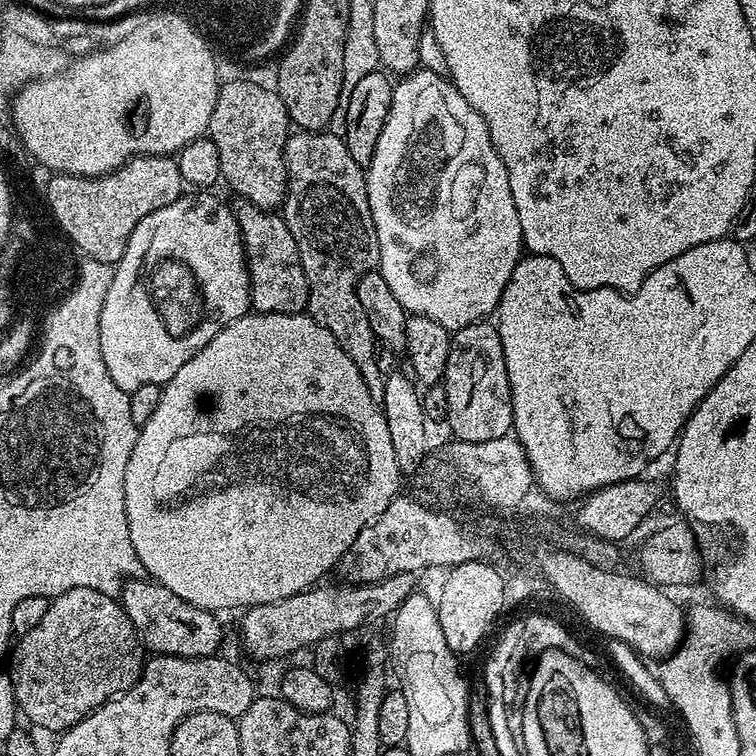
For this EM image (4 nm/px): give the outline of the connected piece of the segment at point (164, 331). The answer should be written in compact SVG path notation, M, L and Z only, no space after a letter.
M181 194L170 206L146 214L126 242L126 254L117 264L100 315L102 358L110 378L126 393L138 386L167 384L227 324L249 315L250 278L236 213L212 195L216 194Z

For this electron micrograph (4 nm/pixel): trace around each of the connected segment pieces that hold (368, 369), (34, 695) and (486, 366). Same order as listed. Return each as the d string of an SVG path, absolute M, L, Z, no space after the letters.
M328 130L293 131L284 147L284 161L288 171L288 192L284 195L282 215L290 234L294 234L298 258L302 258L302 270L308 283L307 315L318 321L334 337L338 346L342 346L344 353L360 367L366 386L373 397L378 398L384 392L384 376L375 368L378 341L370 330L370 322L356 293L360 276L373 271L379 262L378 236L367 200L365 169L354 162L354 158L350 158L350 150L346 150L343 139Z
M72 588L55 597L49 603L42 622L38 622L30 634L19 637L18 643L20 645L14 648L16 673L10 676L17 709L23 719L25 716L30 723L40 728L49 728L55 734L73 728L95 708L100 708L107 700L119 696L127 688L134 687L142 671L142 641L129 622L128 615L113 597L93 588Z
M479 322L451 333L450 358L442 387L446 405L446 424L452 427L457 441L490 442L513 431L512 391L506 374L504 351L495 323Z

